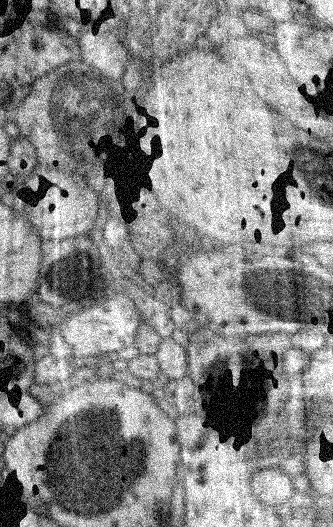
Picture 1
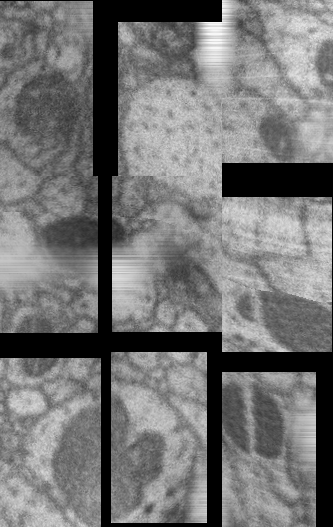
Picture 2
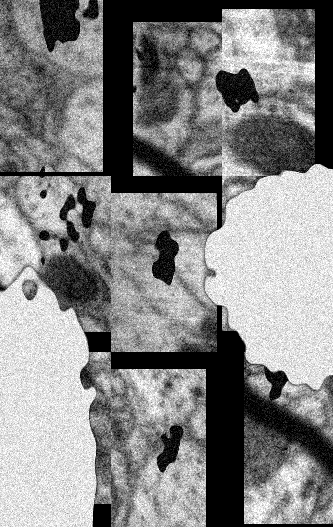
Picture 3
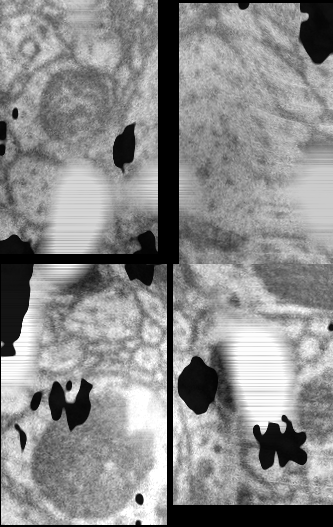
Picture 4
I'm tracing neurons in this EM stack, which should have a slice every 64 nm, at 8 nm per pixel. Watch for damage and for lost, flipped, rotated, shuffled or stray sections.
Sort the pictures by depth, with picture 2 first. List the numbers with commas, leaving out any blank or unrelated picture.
2, 4, 1, 3

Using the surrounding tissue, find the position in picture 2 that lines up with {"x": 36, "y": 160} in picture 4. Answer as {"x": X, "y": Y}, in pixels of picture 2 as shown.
{"x": 0, "y": 157}

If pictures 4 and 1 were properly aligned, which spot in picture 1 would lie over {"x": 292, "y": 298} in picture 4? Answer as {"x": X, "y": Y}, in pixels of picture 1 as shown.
{"x": 275, "y": 316}

